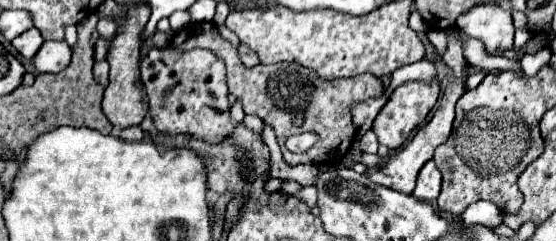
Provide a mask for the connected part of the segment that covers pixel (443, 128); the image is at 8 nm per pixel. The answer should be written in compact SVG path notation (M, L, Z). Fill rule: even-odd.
M448 37L448 49L446 49L446 53L444 53L442 59L444 59L446 65L452 69L452 83L446 87L446 91L444 91L444 95L442 95L442 101L440 101L440 107L434 111L434 117L432 117L408 143L404 143L404 145L400 147L400 151L396 151L396 153L390 155L388 159L384 159L384 163L380 165L380 169L370 175L370 179L372 179L374 183L380 183L380 185L384 185L384 187L390 187L390 189L396 189L396 191L400 191L400 193L408 193L408 195L410 195L410 193L414 191L418 171L424 167L426 161L432 159L434 149L436 149L438 145L442 145L444 141L448 141L448 137L450 137L450 133L452 133L454 105L456 105L456 101L458 101L458 99L464 95L464 91L466 91L466 79L468 79L468 69L470 69L470 65L468 65L466 59L462 57L462 47L460 47L460 43L458 43L454 37Z

